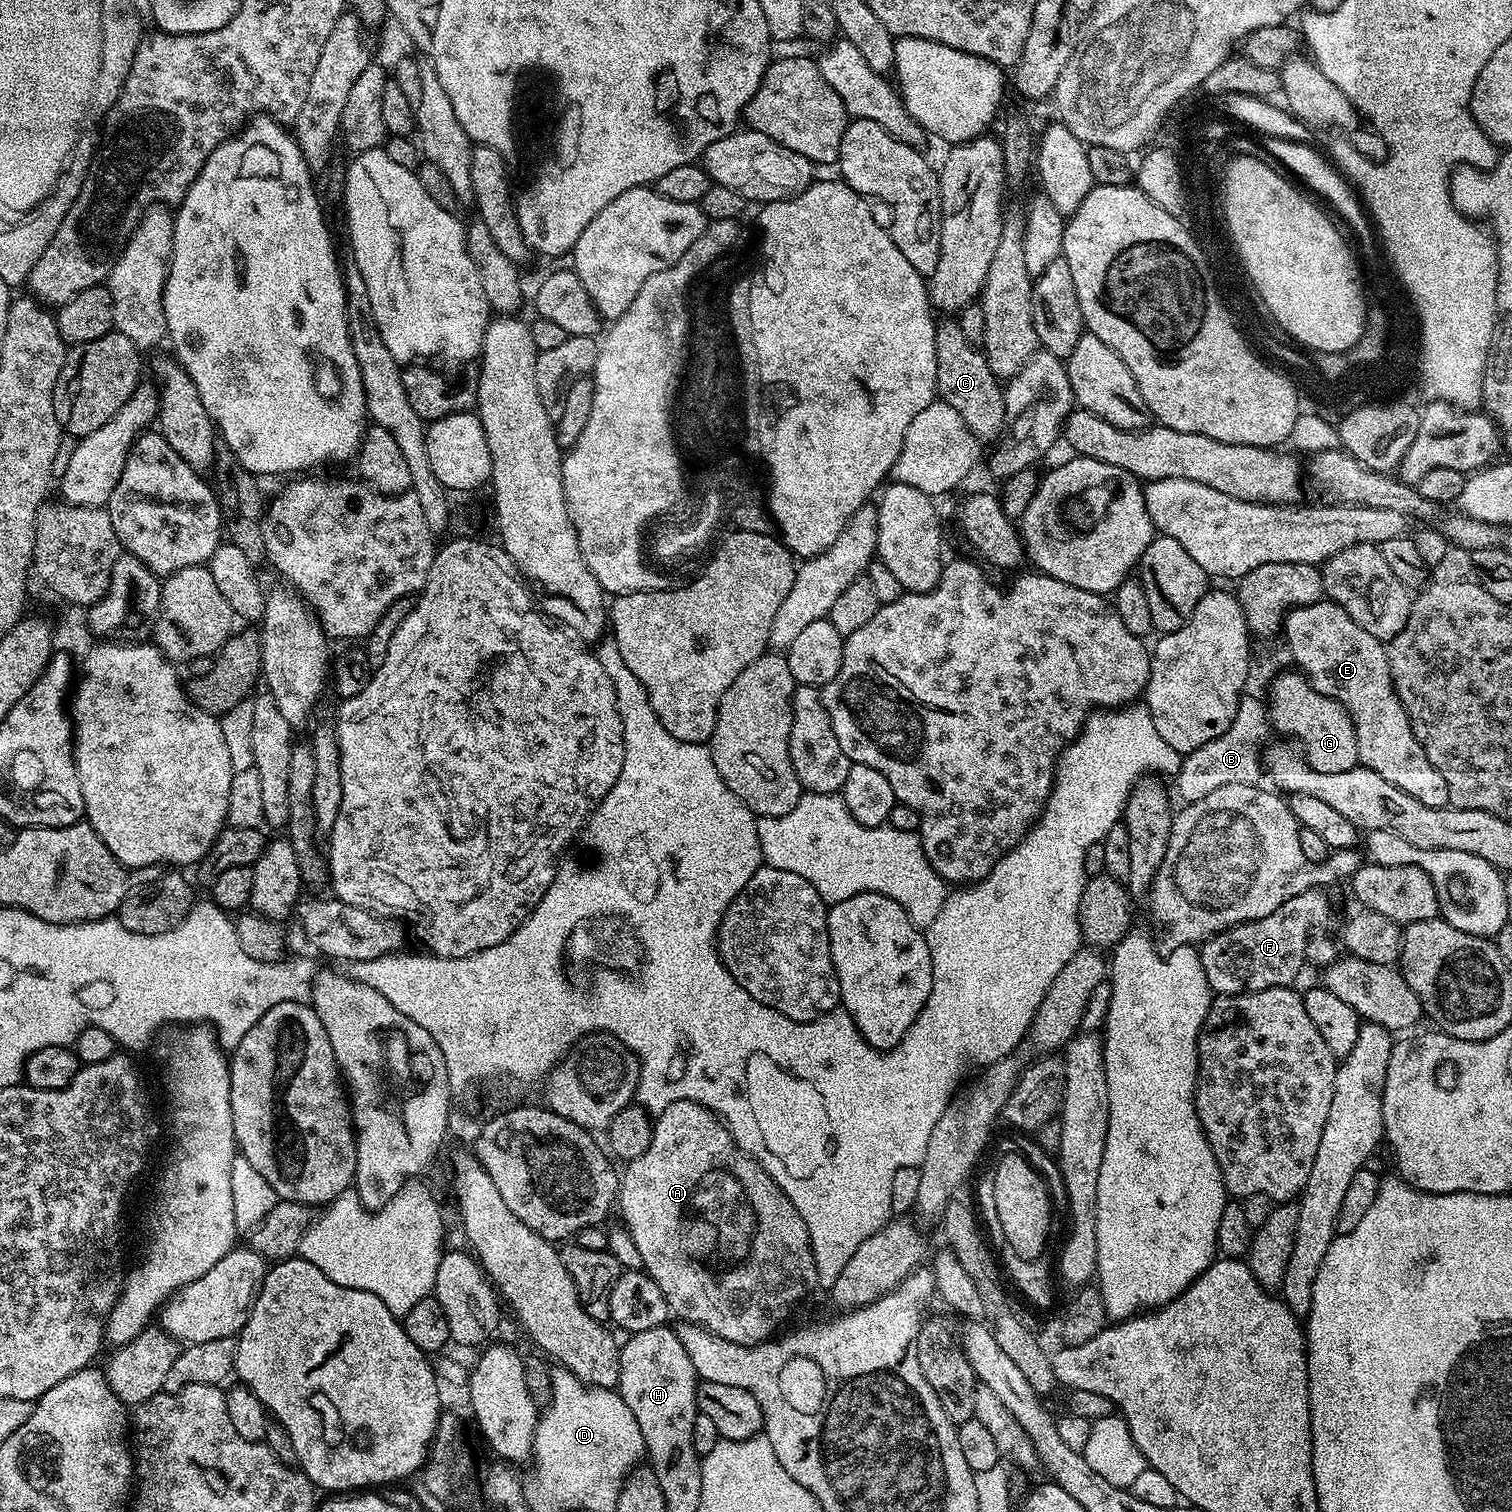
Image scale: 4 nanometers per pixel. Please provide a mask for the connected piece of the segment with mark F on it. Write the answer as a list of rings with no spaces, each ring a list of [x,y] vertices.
[[[1321,889],[1303,891],[1278,906],[1266,918],[1236,924],[1211,939],[1203,941],[1199,949],[1200,961],[1206,973],[1207,984],[1215,995],[1237,996],[1244,992],[1261,992],[1264,989],[1285,988],[1293,985],[1302,966],[1305,967],[1306,946],[1317,932],[1328,930],[1332,920],[1332,904]]]

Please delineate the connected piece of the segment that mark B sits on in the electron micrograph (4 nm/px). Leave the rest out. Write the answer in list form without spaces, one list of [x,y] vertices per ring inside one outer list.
[[[1251,692],[1244,693],[1239,700],[1238,711],[1229,730],[1213,741],[1206,742],[1198,750],[1187,753],[1181,759],[1180,768],[1174,778],[1181,801],[1183,803],[1198,801],[1221,786],[1259,783],[1264,772],[1260,749],[1267,743],[1268,732],[1271,733],[1271,730],[1265,701],[1252,695]]]

